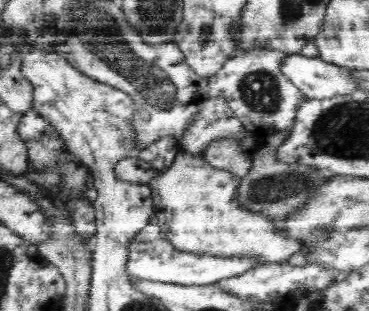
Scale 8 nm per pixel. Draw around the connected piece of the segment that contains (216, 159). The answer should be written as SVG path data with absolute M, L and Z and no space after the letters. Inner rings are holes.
M232 141L216 142L205 151L205 161L210 165L232 172L238 177L250 171L251 161L246 158Z

